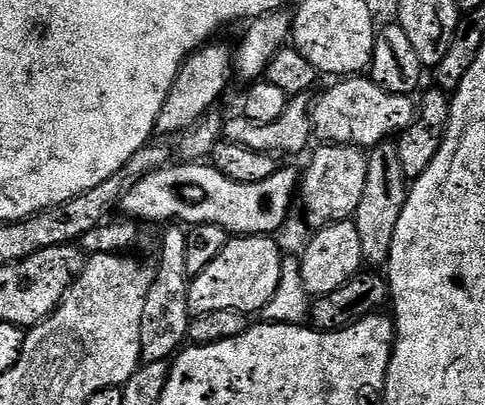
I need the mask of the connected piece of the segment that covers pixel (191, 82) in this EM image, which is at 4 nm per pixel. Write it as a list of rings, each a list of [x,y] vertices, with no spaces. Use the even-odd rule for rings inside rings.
[[[211,41],[192,52],[188,58],[182,63],[182,68],[178,70],[176,81],[172,85],[172,89],[168,93],[168,97],[164,101],[164,105],[160,109],[160,117],[156,117],[155,132],[162,135],[178,135],[181,131],[189,132],[205,115],[209,115],[215,110],[218,98],[226,91],[230,79],[234,75],[234,53],[235,48],[230,47],[226,43],[218,43],[219,41]]]

